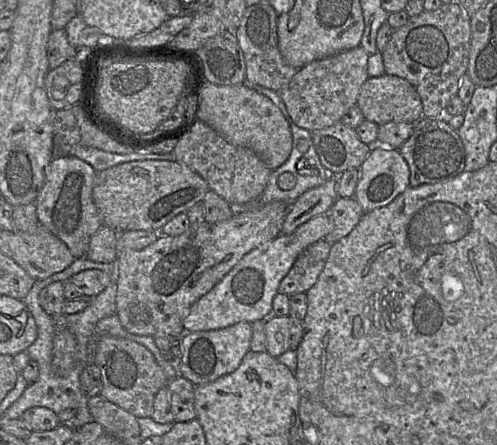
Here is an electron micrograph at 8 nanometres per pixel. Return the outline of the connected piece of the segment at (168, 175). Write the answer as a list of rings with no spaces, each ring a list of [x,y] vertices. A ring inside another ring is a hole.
[[[140,160],[121,163],[96,173],[92,195],[103,225],[116,232],[161,229],[180,213],[202,202],[210,190],[194,170],[178,161]]]

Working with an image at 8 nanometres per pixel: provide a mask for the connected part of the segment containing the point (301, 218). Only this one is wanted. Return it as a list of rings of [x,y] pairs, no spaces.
[[[330,176],[322,185],[303,193],[291,206],[280,235],[289,235],[311,218],[328,213],[338,199],[336,177]]]

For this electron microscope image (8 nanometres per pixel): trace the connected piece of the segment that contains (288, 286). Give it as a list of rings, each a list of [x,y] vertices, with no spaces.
[[[324,239],[308,246],[295,260],[288,274],[281,280],[279,292],[286,295],[306,293],[318,280],[331,245]]]

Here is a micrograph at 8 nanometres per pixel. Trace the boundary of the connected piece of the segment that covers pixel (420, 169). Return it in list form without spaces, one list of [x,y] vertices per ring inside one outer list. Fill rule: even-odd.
[[[445,116],[419,119],[413,125],[411,136],[397,150],[408,164],[411,187],[446,181],[464,171],[465,149],[463,142],[457,131],[449,125]]]

